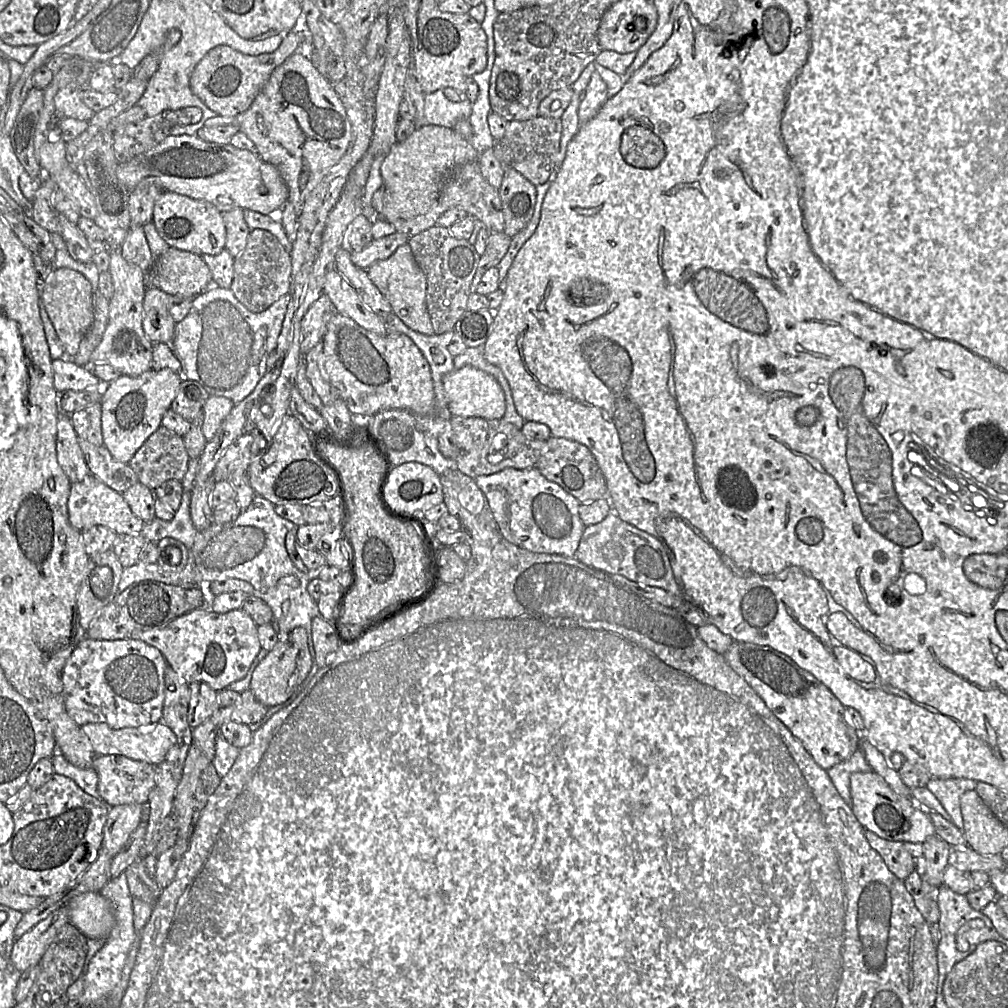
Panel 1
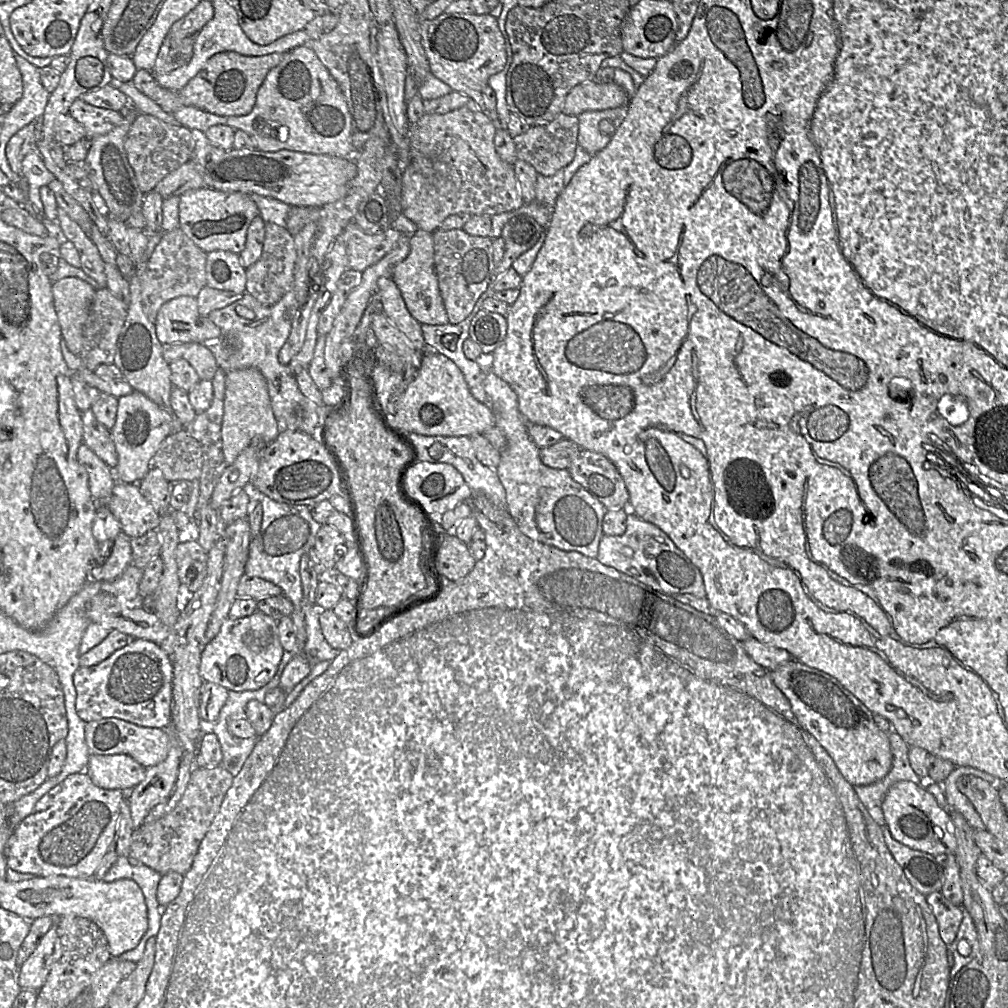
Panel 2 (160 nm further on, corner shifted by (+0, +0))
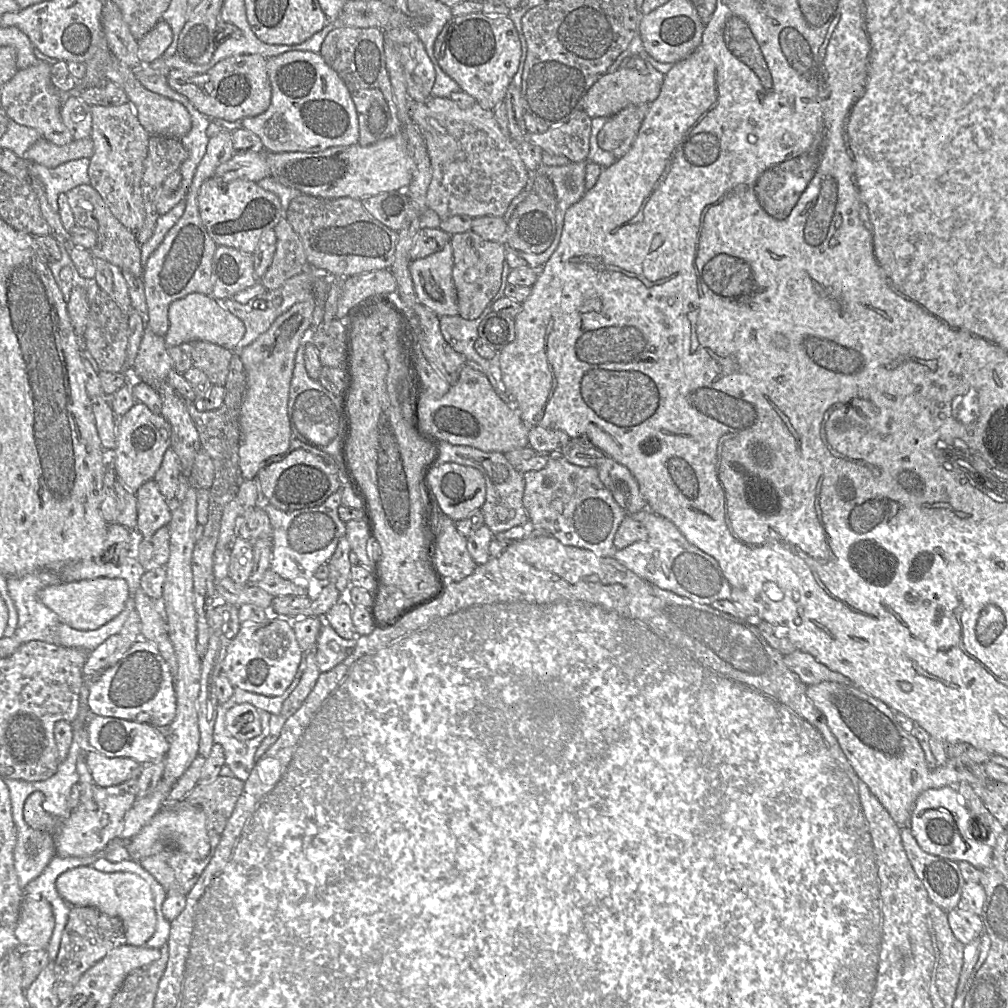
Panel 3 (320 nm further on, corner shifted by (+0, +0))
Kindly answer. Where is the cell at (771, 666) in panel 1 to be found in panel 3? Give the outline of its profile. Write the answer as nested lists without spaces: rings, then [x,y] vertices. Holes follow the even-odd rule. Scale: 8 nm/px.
[[[821,682],[808,685],[806,693],[824,717],[854,772],[899,827],[908,827],[918,796],[928,789],[957,786],[963,782],[970,785],[995,782],[989,780],[982,764],[968,758],[948,758],[943,765],[929,768],[919,741],[902,728],[895,712],[854,685]]]

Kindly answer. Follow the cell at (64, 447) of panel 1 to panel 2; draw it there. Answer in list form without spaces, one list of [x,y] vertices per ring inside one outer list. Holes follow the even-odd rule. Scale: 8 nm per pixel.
[[[82,443],[77,451],[77,459],[88,474],[88,485],[96,501],[107,501],[116,483],[114,470],[108,467],[91,449]]]

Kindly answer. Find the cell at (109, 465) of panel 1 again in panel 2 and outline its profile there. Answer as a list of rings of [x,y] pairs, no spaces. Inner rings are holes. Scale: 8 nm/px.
[[[91,409],[84,410],[81,414],[83,443],[108,467],[114,469],[117,465],[117,452],[111,437],[111,430],[107,429],[96,419]]]

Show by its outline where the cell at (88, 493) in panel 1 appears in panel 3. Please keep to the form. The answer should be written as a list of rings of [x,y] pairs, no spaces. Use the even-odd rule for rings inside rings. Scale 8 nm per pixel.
[[[153,480],[141,485],[135,492],[135,496],[137,501],[136,536],[149,538],[158,529],[168,525],[171,510]]]

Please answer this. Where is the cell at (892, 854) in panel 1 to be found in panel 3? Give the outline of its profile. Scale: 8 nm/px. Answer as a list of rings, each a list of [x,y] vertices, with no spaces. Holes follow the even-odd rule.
[[[900,827],[906,855],[930,899],[944,911],[958,908],[966,883],[957,862],[922,850],[908,827]]]

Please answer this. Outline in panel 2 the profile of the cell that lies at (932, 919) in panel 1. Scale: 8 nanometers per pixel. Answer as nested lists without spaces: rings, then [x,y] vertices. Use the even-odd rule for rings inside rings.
[[[940,892],[928,894],[926,900],[938,922],[940,936],[949,946],[956,939],[964,909],[948,901]]]

